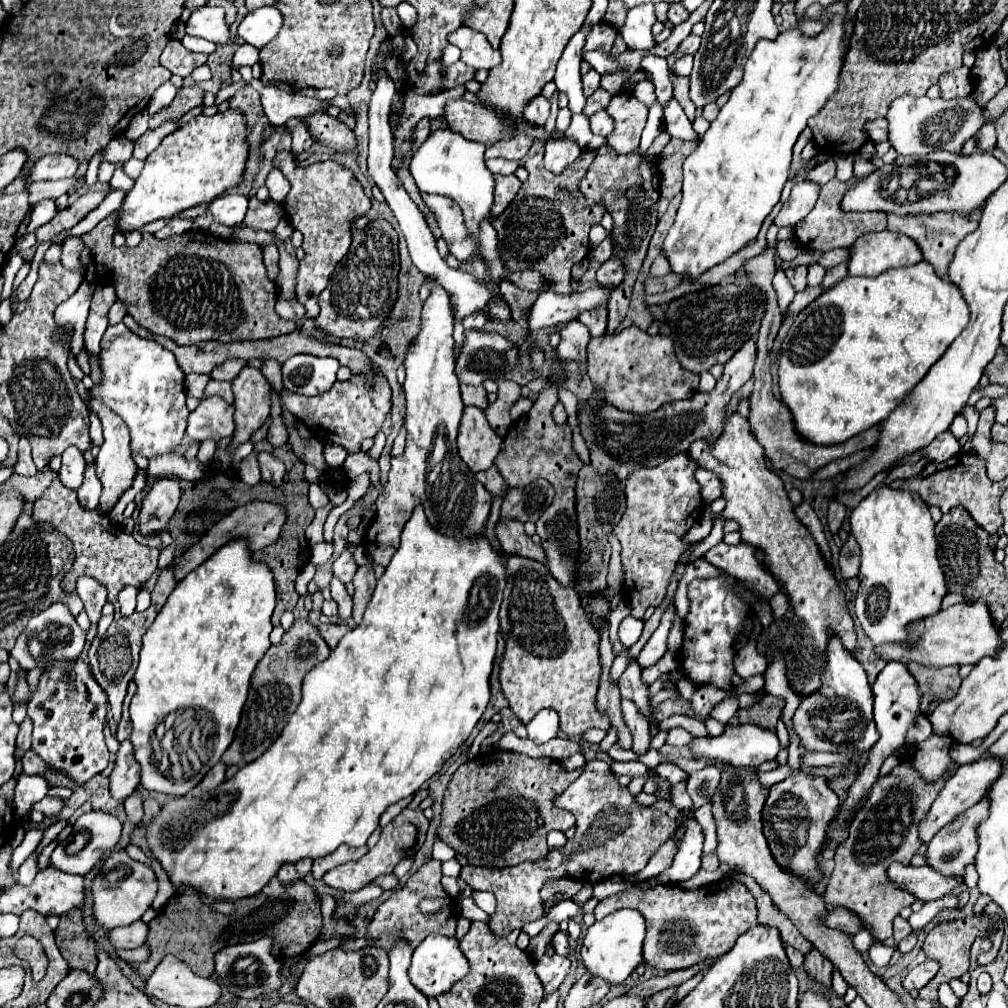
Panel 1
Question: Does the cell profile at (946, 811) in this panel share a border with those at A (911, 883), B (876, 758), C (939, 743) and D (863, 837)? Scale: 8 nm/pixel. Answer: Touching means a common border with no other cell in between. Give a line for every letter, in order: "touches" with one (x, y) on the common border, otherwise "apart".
A: apart
B: apart
C: touches (953, 773)
D: touches (927, 812)

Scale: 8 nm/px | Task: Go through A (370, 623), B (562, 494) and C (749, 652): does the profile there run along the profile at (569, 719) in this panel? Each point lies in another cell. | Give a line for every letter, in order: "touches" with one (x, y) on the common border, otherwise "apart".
A: touches (502, 593)
B: touches (555, 578)
C: apart

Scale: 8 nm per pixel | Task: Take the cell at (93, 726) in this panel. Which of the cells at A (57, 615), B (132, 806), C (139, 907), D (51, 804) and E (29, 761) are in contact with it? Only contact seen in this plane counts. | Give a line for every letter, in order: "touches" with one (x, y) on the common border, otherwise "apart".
A: touches (60, 659)
B: apart
C: apart
D: apart
E: touches (39, 757)

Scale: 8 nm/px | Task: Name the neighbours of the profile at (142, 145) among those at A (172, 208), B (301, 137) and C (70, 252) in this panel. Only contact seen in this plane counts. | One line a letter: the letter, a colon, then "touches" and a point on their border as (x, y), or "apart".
A: touches (159, 143)
B: apart
C: apart

